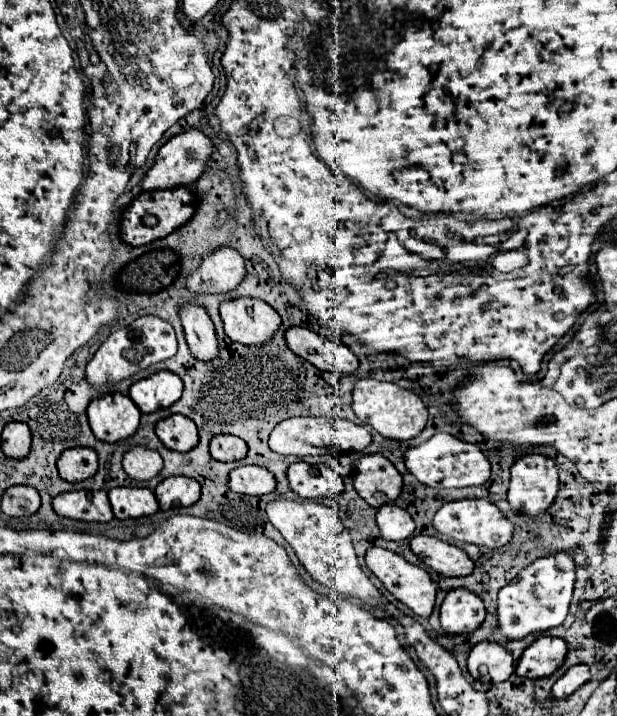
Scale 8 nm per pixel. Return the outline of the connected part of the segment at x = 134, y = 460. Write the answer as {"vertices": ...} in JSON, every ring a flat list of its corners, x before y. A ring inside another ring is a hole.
{"vertices":[[133,446,123,456,123,468,135,480,149,480,161,472,163,458,159,456,157,450]]}

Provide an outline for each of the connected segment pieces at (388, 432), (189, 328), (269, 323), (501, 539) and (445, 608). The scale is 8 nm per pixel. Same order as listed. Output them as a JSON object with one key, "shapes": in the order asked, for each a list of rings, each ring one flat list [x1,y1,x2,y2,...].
{"shapes":[[[363,378,363,380,355,382,355,386,353,386,353,412,357,414,357,418,363,424,371,426,381,436,393,438,393,440,415,438,427,424,427,408,417,394,413,394,411,390,399,388,397,384,379,382,379,380,371,380,371,378]],[[187,302,179,306,179,318,187,336,187,344,195,358,211,360,219,354,217,336,207,310,197,302]],[[235,298,219,306,225,332,233,342,265,344,279,328,279,314,259,298]],[[453,500,447,502,439,508,435,514,433,526,451,542,471,542,477,546,487,546,487,548,501,548,505,546,511,536,515,524,503,516,503,512,491,502,491,500]],[[465,588,449,590,441,604,441,626,449,634,471,634,485,620,485,606,479,596]]]}

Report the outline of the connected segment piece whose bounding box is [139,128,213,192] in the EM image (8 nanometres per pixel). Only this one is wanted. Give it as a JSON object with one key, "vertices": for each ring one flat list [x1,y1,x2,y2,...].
{"vertices":[[195,128,173,136,171,140,167,140,159,148,159,154,155,158,155,164,143,176,139,188,151,192,151,190,167,190,167,188,177,188,177,186,191,186,201,176,201,172,205,170,207,160,211,156,211,150,213,150,211,140,203,132,199,132]]}

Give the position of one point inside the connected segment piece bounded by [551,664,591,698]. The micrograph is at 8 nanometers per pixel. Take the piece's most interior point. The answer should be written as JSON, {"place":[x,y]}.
{"place":[577,675]}

